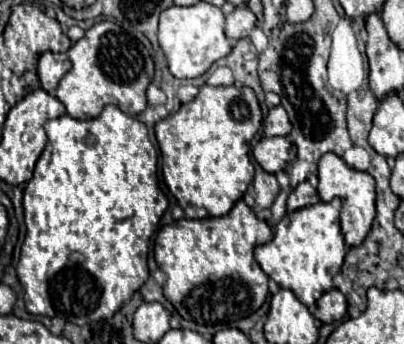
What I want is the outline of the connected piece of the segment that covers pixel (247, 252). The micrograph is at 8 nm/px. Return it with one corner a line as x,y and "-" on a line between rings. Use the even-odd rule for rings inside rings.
238,200
234,208
220,218
182,218
162,226
154,242
154,258
168,276
164,296
184,320
204,326
218,324
218,320
222,322
222,312
228,314
232,322
254,314
268,296
268,276
252,252
270,240
272,228
264,220
258,220
244,200

